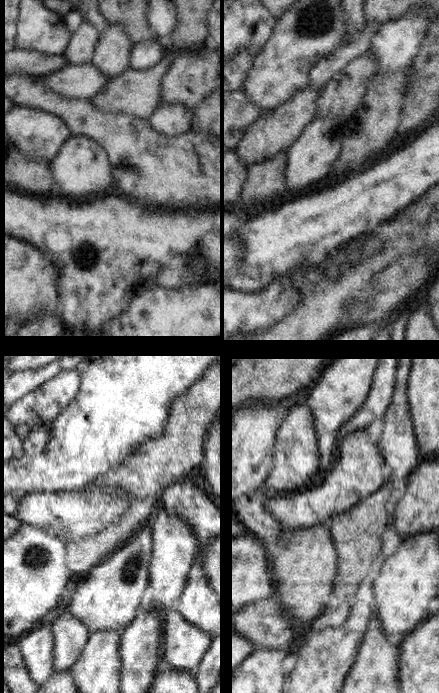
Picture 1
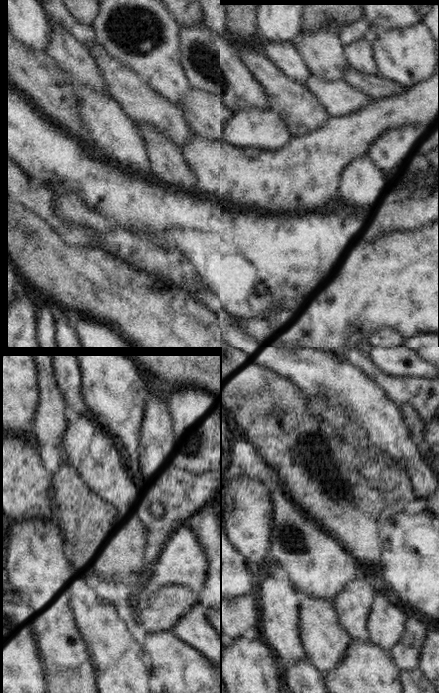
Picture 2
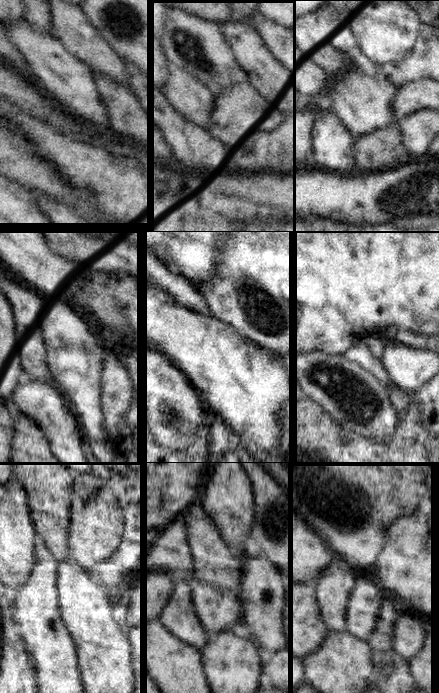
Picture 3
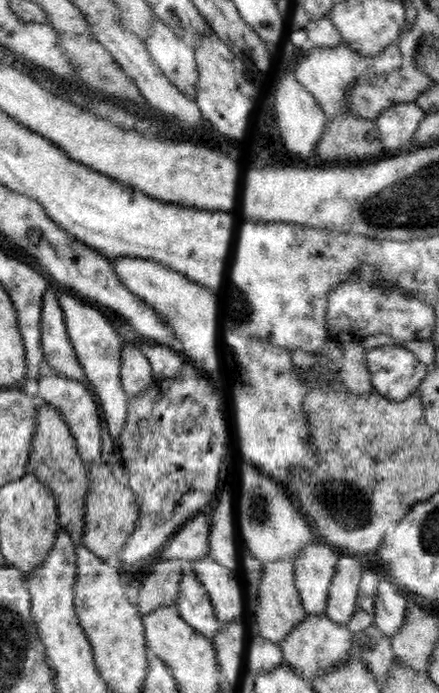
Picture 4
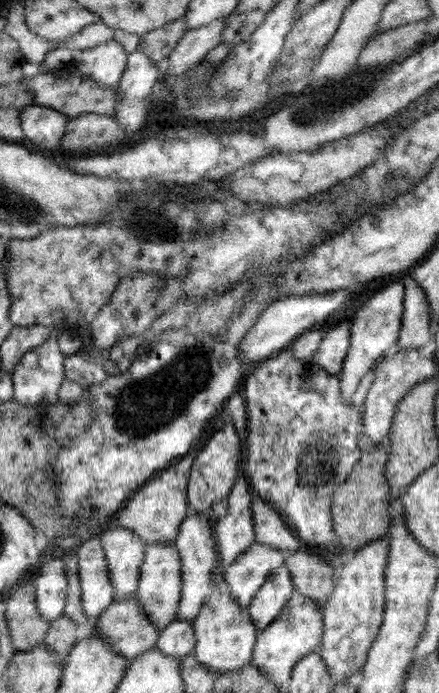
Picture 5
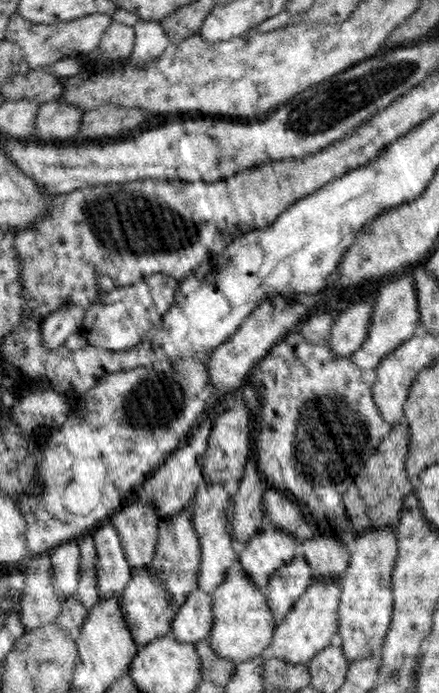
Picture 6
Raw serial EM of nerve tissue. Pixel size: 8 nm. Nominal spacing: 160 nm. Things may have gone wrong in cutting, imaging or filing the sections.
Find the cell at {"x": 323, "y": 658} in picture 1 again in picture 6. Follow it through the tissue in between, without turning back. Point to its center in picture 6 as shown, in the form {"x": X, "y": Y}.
{"x": 365, "y": 609}

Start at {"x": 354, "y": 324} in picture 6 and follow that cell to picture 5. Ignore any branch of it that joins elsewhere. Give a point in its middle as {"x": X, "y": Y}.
{"x": 330, "y": 356}

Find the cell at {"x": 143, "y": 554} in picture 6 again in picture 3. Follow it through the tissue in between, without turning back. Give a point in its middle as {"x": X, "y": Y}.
{"x": 331, "y": 588}

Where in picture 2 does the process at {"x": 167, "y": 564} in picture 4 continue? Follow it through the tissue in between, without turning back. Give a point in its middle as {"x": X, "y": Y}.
{"x": 165, "y": 608}

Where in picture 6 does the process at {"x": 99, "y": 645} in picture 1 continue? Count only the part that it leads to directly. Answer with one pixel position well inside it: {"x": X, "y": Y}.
{"x": 179, "y": 553}

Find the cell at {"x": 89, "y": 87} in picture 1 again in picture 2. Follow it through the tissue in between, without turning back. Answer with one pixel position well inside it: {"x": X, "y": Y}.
{"x": 338, "y": 98}

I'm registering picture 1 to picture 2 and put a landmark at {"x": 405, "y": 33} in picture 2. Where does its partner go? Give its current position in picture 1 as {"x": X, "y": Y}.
{"x": 46, "y": 9}

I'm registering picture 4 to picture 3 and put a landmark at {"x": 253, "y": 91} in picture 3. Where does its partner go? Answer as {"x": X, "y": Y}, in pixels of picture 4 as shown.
{"x": 252, "y": 77}

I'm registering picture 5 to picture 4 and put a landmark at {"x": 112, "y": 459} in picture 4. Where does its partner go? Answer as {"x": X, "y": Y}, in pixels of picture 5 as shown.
{"x": 342, "y": 457}

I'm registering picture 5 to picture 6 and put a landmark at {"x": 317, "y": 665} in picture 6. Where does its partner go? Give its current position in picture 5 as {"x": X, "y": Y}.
{"x": 312, "y": 664}

